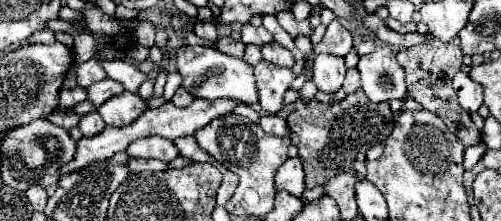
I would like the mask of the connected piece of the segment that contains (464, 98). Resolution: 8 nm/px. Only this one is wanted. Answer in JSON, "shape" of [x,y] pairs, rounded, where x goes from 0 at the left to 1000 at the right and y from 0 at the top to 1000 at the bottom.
{"shape":[[[910,330],[906,339],[906,412],[914,430],[914,466],[922,475],[922,493],[930,493],[934,511],[954,502],[954,484],[962,475],[966,448],[966,403],[962,385],[950,385],[934,330]]]}

